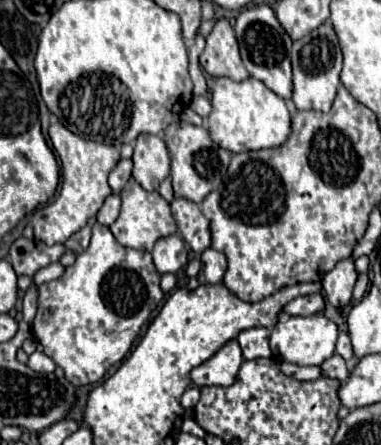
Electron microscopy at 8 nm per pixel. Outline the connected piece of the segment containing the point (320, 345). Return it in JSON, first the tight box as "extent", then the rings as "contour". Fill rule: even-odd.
{"extent":[271,314,339,366],"contour":[[[323,314],[315,316],[285,316],[277,322],[271,332],[271,350],[273,358],[279,362],[291,362],[299,366],[321,366],[327,358],[333,356],[337,344],[339,328],[335,322],[327,320]]]}

